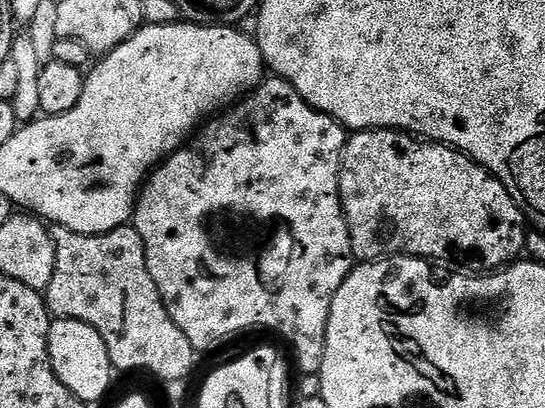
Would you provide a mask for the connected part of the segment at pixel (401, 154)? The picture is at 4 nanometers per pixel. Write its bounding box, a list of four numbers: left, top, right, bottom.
[340,130,526,268]

